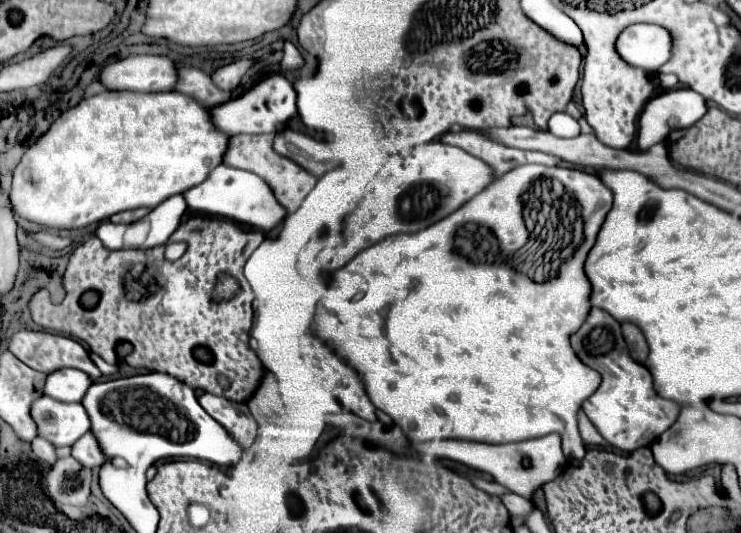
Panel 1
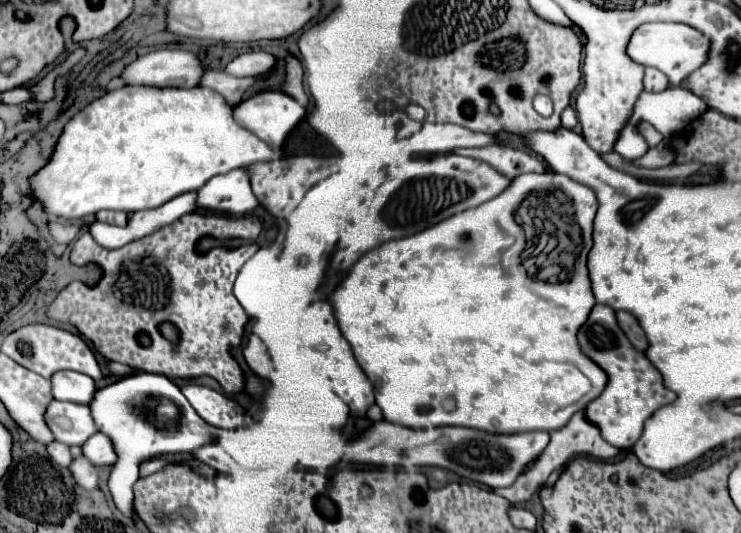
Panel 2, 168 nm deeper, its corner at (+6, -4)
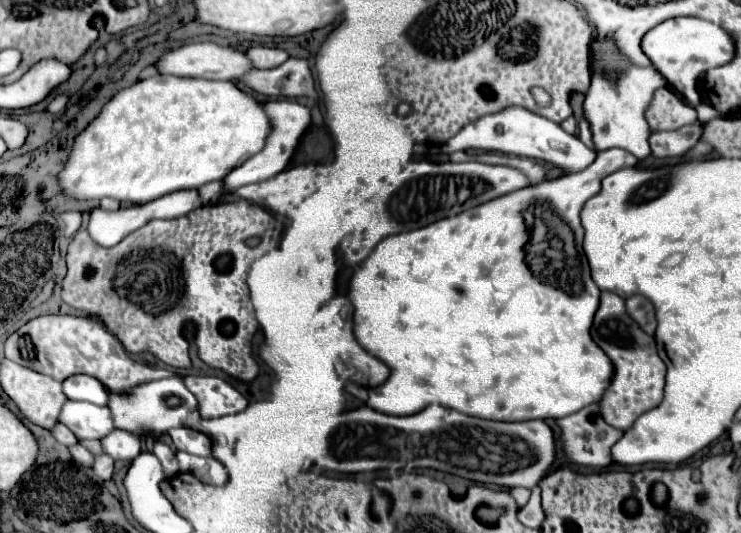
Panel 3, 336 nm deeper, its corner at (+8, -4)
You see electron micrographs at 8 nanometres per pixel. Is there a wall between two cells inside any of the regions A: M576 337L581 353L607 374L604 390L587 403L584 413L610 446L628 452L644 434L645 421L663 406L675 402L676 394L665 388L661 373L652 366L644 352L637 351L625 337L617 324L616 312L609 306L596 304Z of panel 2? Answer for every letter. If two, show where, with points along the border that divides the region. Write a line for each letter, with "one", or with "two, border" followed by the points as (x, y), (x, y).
A: one

